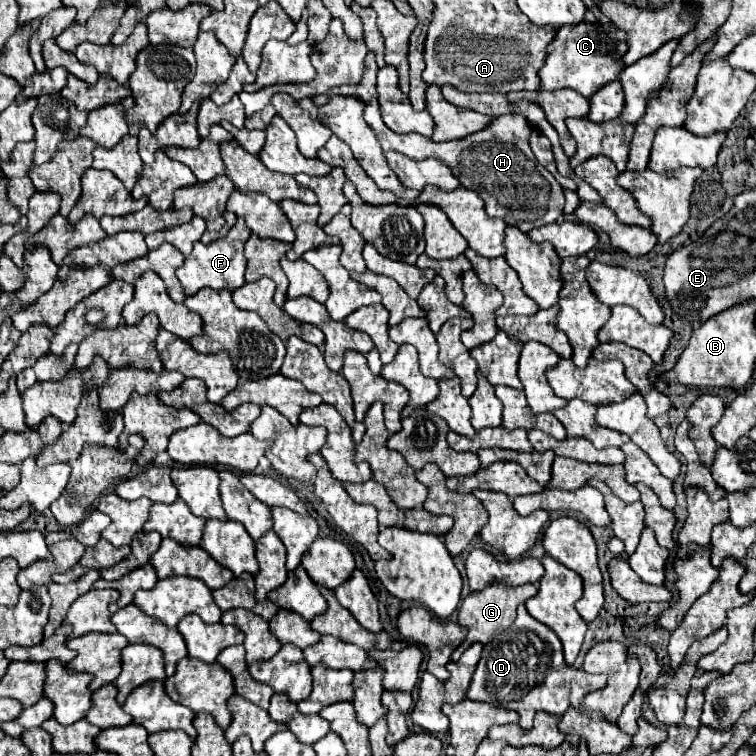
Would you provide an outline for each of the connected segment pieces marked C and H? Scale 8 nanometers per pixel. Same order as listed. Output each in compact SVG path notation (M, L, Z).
M609 21L599 27L593 23L579 23L567 29L559 29L553 41L547 45L545 63L539 69L541 87L539 91L555 91L555 89L575 89L583 97L591 97L601 85L619 79L621 65L617 65L617 53L625 49L625 33L621 29L613 29Z
M367 53L365 57L365 77L361 81L361 85L353 87L353 85L343 85L343 87L333 87L327 95L317 95L313 97L313 105L321 107L325 105L325 101L329 101L333 95L355 95L365 103L365 121L367 125L375 131L377 141L381 145L383 151L399 151L403 155L407 155L409 159L439 159L443 161L451 173L459 179L461 187L475 191L477 195L481 195L481 199L485 201L485 211L489 217L499 217L503 219L507 225L515 225L519 227L523 233L529 233L533 227L543 227L549 223L555 223L561 215L563 215L563 205L565 205L565 197L563 197L563 189L561 185L555 181L555 177L537 163L535 155L529 149L529 135L531 135L531 125L525 121L525 117L521 115L501 115L501 117L493 117L493 121L463 139L455 139L449 143L433 143L427 137L419 135L419 133L405 133L405 135L397 135L393 131L389 131L385 127L385 123L381 121L381 111L377 105L377 63L375 63L375 55Z

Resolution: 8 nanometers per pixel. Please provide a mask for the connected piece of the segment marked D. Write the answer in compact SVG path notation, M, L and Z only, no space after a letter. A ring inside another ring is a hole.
M519 605L515 623L497 639L485 645L481 661L471 679L467 699L483 701L501 709L519 713L519 727L531 729L537 711L563 715L569 707L581 709L587 693L605 687L605 677L589 675L583 669L565 665L559 637L539 621L535 621L525 605Z

